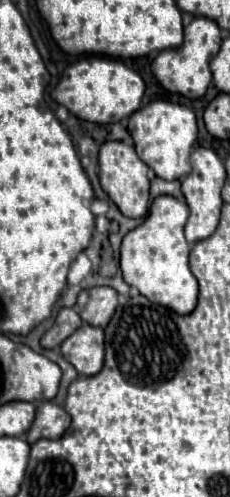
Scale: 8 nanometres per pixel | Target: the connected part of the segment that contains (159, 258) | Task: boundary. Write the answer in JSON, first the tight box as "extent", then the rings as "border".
{"extent":[121,196,199,314],"border":[[[157,196],[143,224],[125,234],[121,242],[121,272],[129,286],[135,286],[145,298],[177,314],[189,314],[197,306],[199,286],[189,270],[189,244],[183,228],[189,218],[185,202],[173,196]]]}

